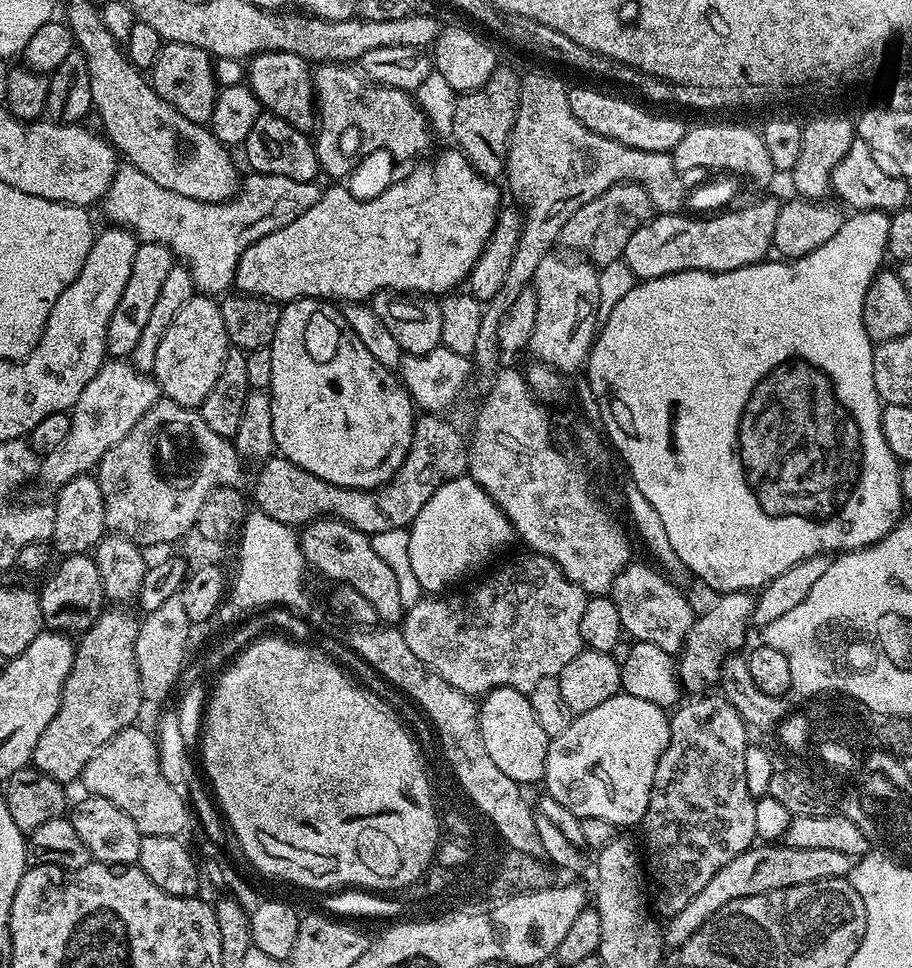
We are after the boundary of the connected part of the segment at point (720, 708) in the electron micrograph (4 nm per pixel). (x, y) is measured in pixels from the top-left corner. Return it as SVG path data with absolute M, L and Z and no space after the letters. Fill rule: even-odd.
M704 694L689 700L692 700L689 704L681 703L671 713L668 721L670 742L666 750L662 750L662 758L658 758L654 786L650 786L650 802L642 821L642 852L646 857L650 907L660 918L677 916L689 904L690 898L694 898L694 894L698 894L698 890L702 890L702 886L706 886L706 882L710 882L710 878L726 866L726 862L757 843L754 830L756 800L746 786L745 777L750 728L739 716L738 710L721 694Z

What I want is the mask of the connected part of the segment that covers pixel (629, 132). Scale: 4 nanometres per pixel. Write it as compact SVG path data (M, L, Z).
M569 87L570 110L582 126L594 130L594 134L602 134L614 142L622 142L622 146L634 146L634 150L647 152L671 152L682 142L686 124L675 120L672 116L655 116L620 96L611 96L608 92L599 92L596 88Z

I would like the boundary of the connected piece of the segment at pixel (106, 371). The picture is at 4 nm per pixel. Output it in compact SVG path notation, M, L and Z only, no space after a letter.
M109 359L98 374L90 378L86 390L78 394L78 402L70 410L72 421L66 439L62 446L40 460L39 479L44 479L52 490L58 490L70 482L70 478L89 475L100 463L102 454L106 454L110 446L118 446L118 442L134 430L142 414L146 414L146 410L150 410L161 396L160 385L149 373L140 372L127 359Z

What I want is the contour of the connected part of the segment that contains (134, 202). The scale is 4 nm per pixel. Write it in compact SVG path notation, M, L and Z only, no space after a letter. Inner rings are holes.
M124 162L117 167L102 207L109 225L127 228L137 241L169 248L177 261L186 262L191 268L197 293L216 298L233 287L236 267L246 249L254 246L258 238L282 230L282 226L294 222L294 218L318 202L322 191L318 185L294 182L294 178L282 178L278 174L252 172L243 177L232 199L215 204L186 198L186 194L174 194L174 190L158 186L158 182L146 178L142 170Z

